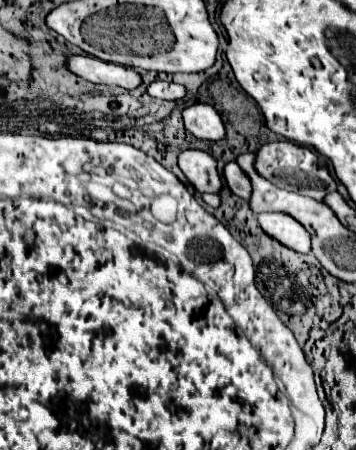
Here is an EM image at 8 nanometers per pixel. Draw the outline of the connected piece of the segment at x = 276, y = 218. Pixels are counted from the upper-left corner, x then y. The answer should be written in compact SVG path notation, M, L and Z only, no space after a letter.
M264 212L258 214L258 224L278 244L284 244L286 248L292 248L294 252L300 254L310 252L310 236L304 230L304 226L298 224L292 216L282 212L270 212L270 214Z

